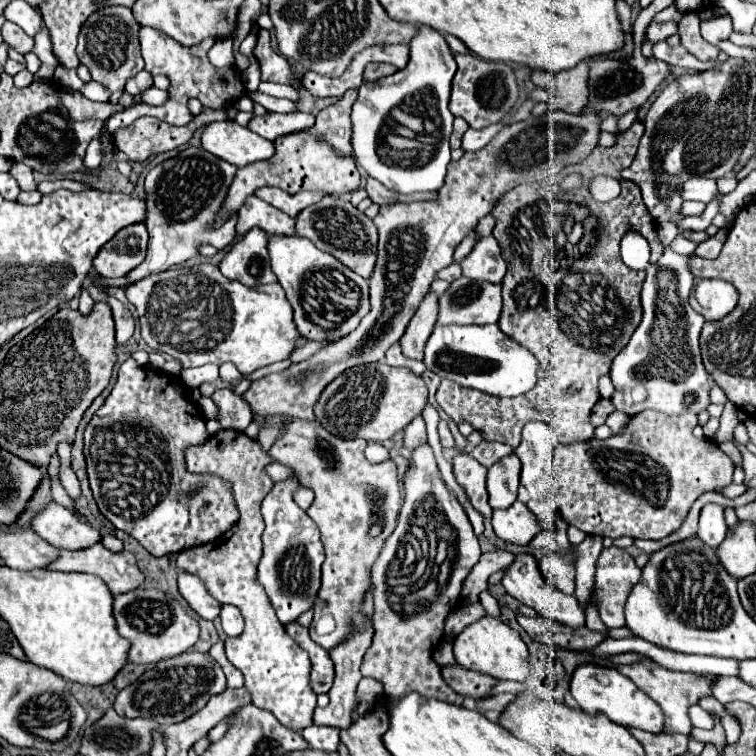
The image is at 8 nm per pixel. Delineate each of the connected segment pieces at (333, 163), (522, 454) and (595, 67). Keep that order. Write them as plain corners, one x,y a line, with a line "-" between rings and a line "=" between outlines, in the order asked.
349,90
343,94
341,100
337,100
333,106
321,110
317,114
317,122
313,128
299,132
295,136
281,136
281,140
275,140
275,156
273,160
249,164
249,168
237,170
229,192
223,200
223,206
219,208
213,228
219,228
225,224
233,212
241,208
241,204
255,194
257,188
263,186
277,186
289,194
297,194
301,190
323,190
327,194
345,194
359,188
359,170
355,166
355,160
351,158
351,106
357,100
357,90
=
529,422
523,428
523,438
515,454
523,464
521,484
525,488
543,478
545,464
551,460
555,446
557,446
557,436
545,422
=
635,50
631,62
617,62
617,60
595,60
589,66
589,108
593,108
599,114
613,114
623,116
629,110
641,108
647,98
655,92
655,88
667,78
669,66
657,58
643,58
641,50

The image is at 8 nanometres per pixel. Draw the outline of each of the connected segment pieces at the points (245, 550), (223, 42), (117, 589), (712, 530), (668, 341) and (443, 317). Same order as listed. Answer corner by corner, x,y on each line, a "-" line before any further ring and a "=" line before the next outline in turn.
219,430
217,434
213,434
207,442
197,444
197,446
189,446
185,450
185,468
193,470
193,472
219,474
221,478
229,480
233,484
233,496
239,508
239,520
237,524
225,532
225,536
217,538
213,544
201,546
199,552
205,554
179,554
177,556
177,566
185,572
193,572
197,574
205,586
209,588
209,594
223,602
223,604
233,604
241,610
243,620
245,620
245,632
239,638
225,638
225,652
229,662
239,668
245,676
245,688
249,688
251,696
253,696
253,704
261,710
269,710
281,724
285,724
287,728
293,730
303,730
307,726
313,724
313,710
315,710
315,702
317,696
309,686
309,672
311,672
311,662
305,650
301,650
295,640
291,640
291,636
285,632
283,624
279,624
273,608
269,608
269,600
265,596
265,590
261,586
255,586
255,574
257,574
257,564
261,560
261,534
263,534
263,516
261,516
261,500
265,494
269,494
269,490
273,488
273,480
265,474
265,468
275,462
267,452
263,452
261,444
257,440
251,440
249,436
245,436
243,432
235,432
235,430
=
221,38
221,40
215,40
213,48
209,50
207,54
209,62
215,66
215,68
225,68
225,66
231,66
235,60
233,60
233,38
=
95,544
85,552
61,552
61,560
53,564
53,570
95,574
105,580
113,596
137,590
145,582
133,552
113,554
103,544
=
709,504
703,508
699,518
699,532
697,538
703,540
707,546
717,548
727,534
727,524
723,518
723,508
717,504
=
673,224
657,226
659,240
663,242
663,256
647,268
641,292
643,320
611,366
611,380
615,384
615,394
611,398
613,406
629,416
647,408
665,414
699,414
709,406
711,378
705,372
699,354
699,332
705,320
689,306
693,274
689,270
689,256
681,256
671,250
675,232
677,228
673,228
=
457,278
439,298
437,324
493,324
501,316
501,284

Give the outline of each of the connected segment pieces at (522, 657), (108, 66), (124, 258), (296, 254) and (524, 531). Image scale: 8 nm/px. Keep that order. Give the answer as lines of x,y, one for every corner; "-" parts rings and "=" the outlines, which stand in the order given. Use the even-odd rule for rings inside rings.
481,618
475,624
467,626
457,638
455,638
455,660
461,668
475,670
481,674
489,674
497,680
513,680
513,682
525,682
529,674
529,652
521,636
503,624
497,618
=
105,6
89,16
79,32
77,56
83,66
89,68
93,80
107,86
111,92
123,92
125,82
143,70
143,60
139,52
139,24
125,6
=
133,224
123,228
101,248
93,260
93,270
101,278
123,278
145,260
147,230
145,224
=
271,236
269,256
271,256
271,268
279,284
283,286
289,304
293,306
299,334
307,340
325,340
343,336
339,330
345,328
345,320
349,320
349,316
357,316
363,292
365,292
363,300
369,294
367,280
357,276
353,270
345,268
337,258
329,256
327,252
321,252
311,240
305,240
301,236
-
325,268
337,268
337,270
325,270
-
341,272
345,272
349,280
=
515,502
507,510
493,510
493,530
503,542
525,546
539,532
539,526
529,508

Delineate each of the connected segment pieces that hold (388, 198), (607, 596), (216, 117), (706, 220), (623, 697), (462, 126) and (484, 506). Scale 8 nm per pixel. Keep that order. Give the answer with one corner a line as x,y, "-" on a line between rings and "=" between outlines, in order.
369,178
369,180
367,180
367,194
369,194
369,198
371,198
375,204
391,204
391,202
411,202
411,200
417,200
415,194
403,196
403,194
397,194
397,192
393,192
393,190
383,188
381,182
375,180
375,178
=
614,545
602,550
601,556
597,560
595,586
593,586
593,592
587,600
587,604
595,604
599,608
599,616
607,628
625,626
625,616
623,616
625,600
627,600
631,588
639,582
639,578
641,578
641,568
635,564
633,556
629,556
623,549
=
205,110
203,114
195,116
195,120
191,120
187,126
171,126
171,124
153,120
153,118
149,118
149,116
143,116
143,118
139,118
139,120
135,120
131,126
113,132
113,134
111,134
111,140
113,140
113,144
115,144
121,152
125,152
125,154
129,156
129,160
133,160
133,162
145,162
151,154
163,154
163,152
169,152
169,150
181,146
181,144
187,144
197,128
203,128
203,126
207,126
207,124
211,124
211,122
221,122
221,120
225,120
225,118
227,118
225,110
221,110
221,112
209,112
209,110
=
713,200
713,202
705,208
705,212
703,212
703,214
685,218
685,220
681,222
681,230
705,230
705,228
711,224
713,216
717,214
717,204
719,204
719,202
717,202
717,200
=
595,664
579,666
571,680
571,696
587,714
605,714
611,722
625,728
639,728
651,734
663,732
663,710
645,692
641,692
629,678
621,676
615,668
603,668
=
455,118
455,124
453,124
453,132
451,132
451,148
461,148
461,138
463,134
467,132
469,124
461,118
=
461,452
453,458
453,474
455,474
457,484
465,490
471,506
483,518
491,518
491,508
489,508
487,492
485,492
487,468
477,464
477,460
473,460
467,452

